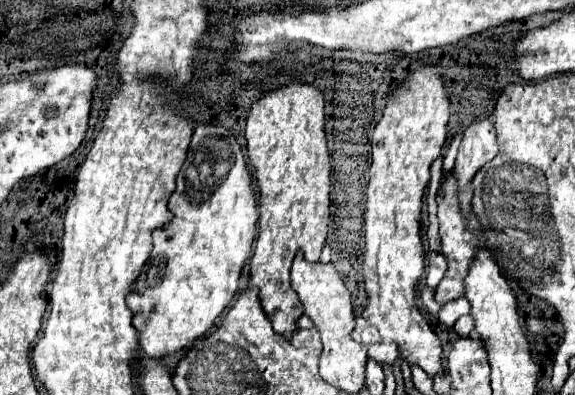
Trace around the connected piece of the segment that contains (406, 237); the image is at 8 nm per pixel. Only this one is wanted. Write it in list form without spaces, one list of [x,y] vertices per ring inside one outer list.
[[[421,66],[411,72],[405,82],[389,94],[389,104],[383,112],[383,118],[375,126],[371,138],[371,170],[367,184],[365,200],[365,250],[363,250],[363,280],[367,292],[367,306],[360,317],[356,318],[355,332],[351,336],[356,342],[367,348],[368,358],[377,364],[395,366],[397,360],[407,360],[413,366],[419,366],[427,372],[429,378],[437,374],[443,376],[441,364],[441,340],[435,336],[429,320],[421,314],[415,304],[415,290],[425,268],[425,250],[421,242],[421,204],[423,192],[429,184],[429,168],[435,158],[441,156],[441,148],[447,138],[447,120],[449,120],[449,98],[445,86],[439,78],[439,66]]]

